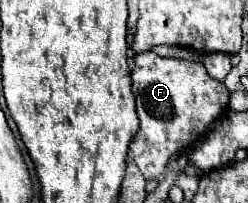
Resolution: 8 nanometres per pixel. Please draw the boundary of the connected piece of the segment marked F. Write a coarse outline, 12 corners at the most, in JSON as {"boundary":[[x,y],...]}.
{"boundary":[[134,56],[130,154],[166,178],[228,108],[198,62]]}

